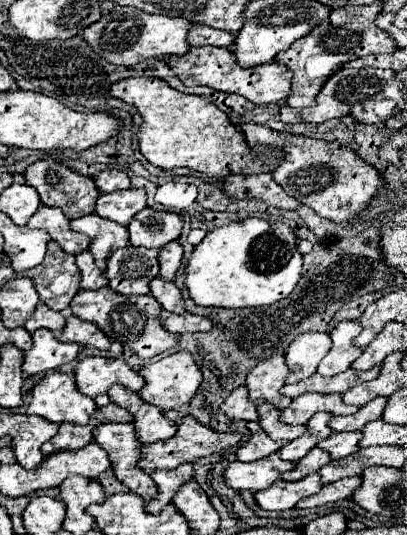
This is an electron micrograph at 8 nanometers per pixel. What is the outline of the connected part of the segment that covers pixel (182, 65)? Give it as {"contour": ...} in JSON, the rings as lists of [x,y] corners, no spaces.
{"contour":[[[203,46],[203,48],[191,48],[185,56],[171,56],[169,66],[175,68],[175,76],[185,86],[209,86],[219,92],[235,92],[255,104],[277,104],[285,102],[291,94],[291,78],[293,72],[279,64],[261,64],[255,68],[241,68],[237,62],[233,62],[233,52],[227,48],[215,48],[215,46]]]}

